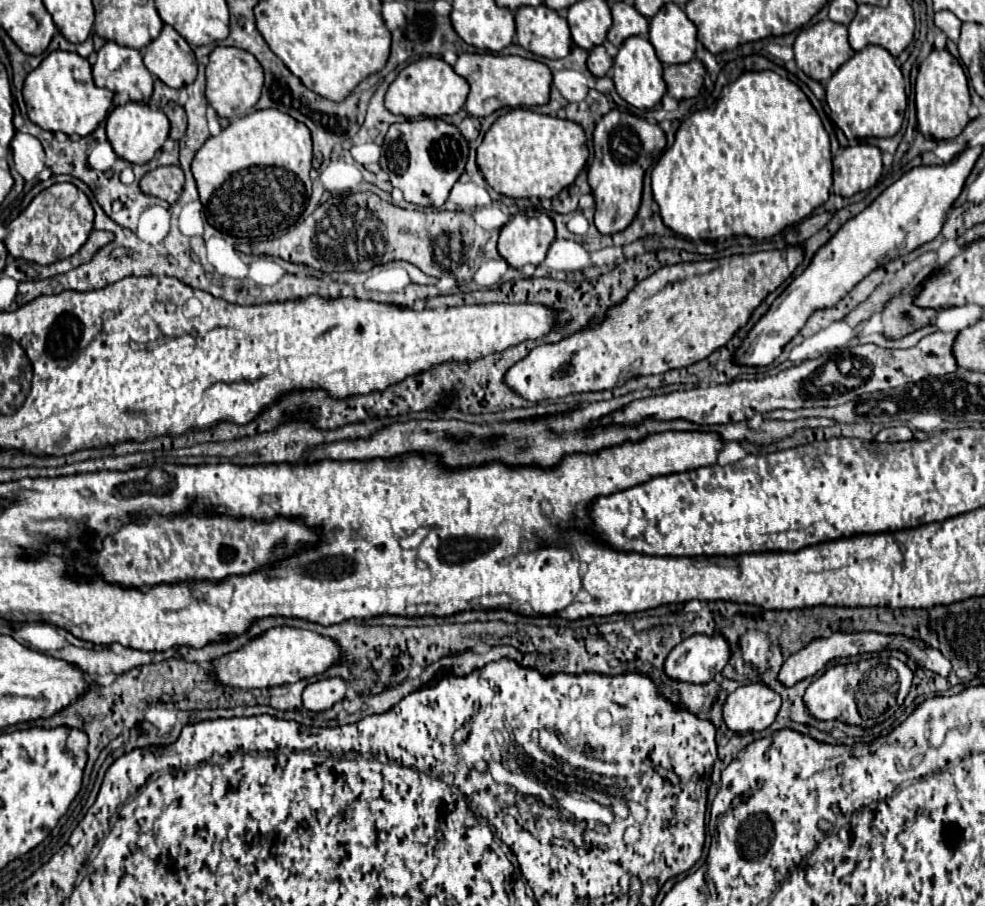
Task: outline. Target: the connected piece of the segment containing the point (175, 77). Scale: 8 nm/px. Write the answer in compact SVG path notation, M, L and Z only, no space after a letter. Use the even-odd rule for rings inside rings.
M163 26L161 34L143 50L145 66L171 88L183 88L197 78L197 60L175 28Z

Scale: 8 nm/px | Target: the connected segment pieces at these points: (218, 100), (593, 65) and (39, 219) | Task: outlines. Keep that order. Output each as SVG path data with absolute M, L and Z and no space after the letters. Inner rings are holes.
M217 46L207 64L207 102L215 108L221 118L245 116L249 108L253 108L261 96L263 88L263 68L253 54L241 48L231 46Z
M595 46L589 52L589 60L587 60L587 68L593 76L605 76L609 72L609 68L613 66L613 58L607 54L605 46Z
M71 182L53 184L33 198L33 202L9 224L5 246L13 258L23 258L37 264L53 264L79 252L93 230L95 210L83 190Z

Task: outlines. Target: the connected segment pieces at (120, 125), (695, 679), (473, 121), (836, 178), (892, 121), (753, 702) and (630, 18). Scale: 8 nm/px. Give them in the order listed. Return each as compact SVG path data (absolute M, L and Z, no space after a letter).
M127 102L125 106L117 106L107 116L107 138L115 150L115 154L131 164L147 164L155 152L165 144L169 136L169 120L163 112L151 110L149 104L143 102Z
M693 634L677 644L665 660L665 674L673 680L705 684L719 674L731 658L725 636Z
M469 116L458 126L461 134L468 141L475 140L478 137L480 130L480 124L478 122L476 118Z
M869 144L849 146L833 160L833 190L835 194L849 198L875 186L881 172L883 164L879 148Z
M867 46L855 52L827 82L827 104L834 125L842 130L850 145L865 138L889 138L899 132L907 110L908 98L901 68L881 46Z
M763 682L747 684L729 694L725 702L725 724L743 734L745 730L765 730L781 708L781 696Z
M617 2L613 8L613 26L607 34L607 40L613 46L621 46L629 36L645 36L649 32L649 20L641 16L633 4Z

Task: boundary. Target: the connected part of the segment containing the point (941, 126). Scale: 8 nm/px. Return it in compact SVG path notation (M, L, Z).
M933 50L919 66L915 82L915 106L917 106L917 128L925 138L931 140L951 140L961 134L969 122L969 84L965 70L959 60L953 58L947 50Z

